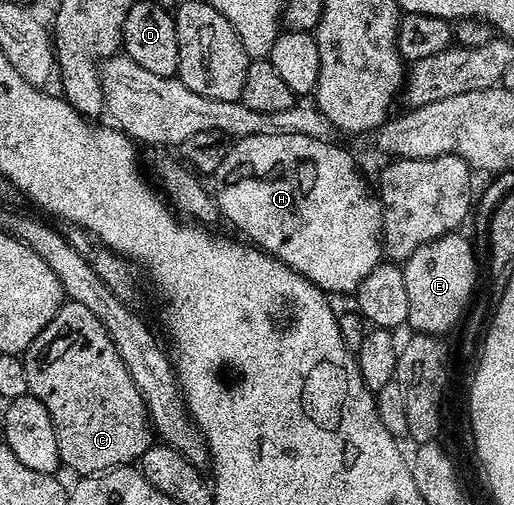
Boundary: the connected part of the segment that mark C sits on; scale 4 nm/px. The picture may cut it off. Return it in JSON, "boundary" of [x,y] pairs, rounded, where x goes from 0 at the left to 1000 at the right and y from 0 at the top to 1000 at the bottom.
{"boundary":[[[144,594],[121,600],[76,669],[68,669],[68,677],[49,691],[45,711],[56,782],[91,804],[107,844],[107,875],[115,883],[121,921],[150,935],[152,945],[187,943],[216,927],[257,921],[272,913],[276,899],[300,877],[302,857],[290,836],[282,790],[270,780],[247,725],[239,725],[239,709],[232,709],[232,693],[224,693],[216,661],[208,661],[200,638],[193,638],[193,630],[185,630],[169,606],[154,606],[154,598]]]}

